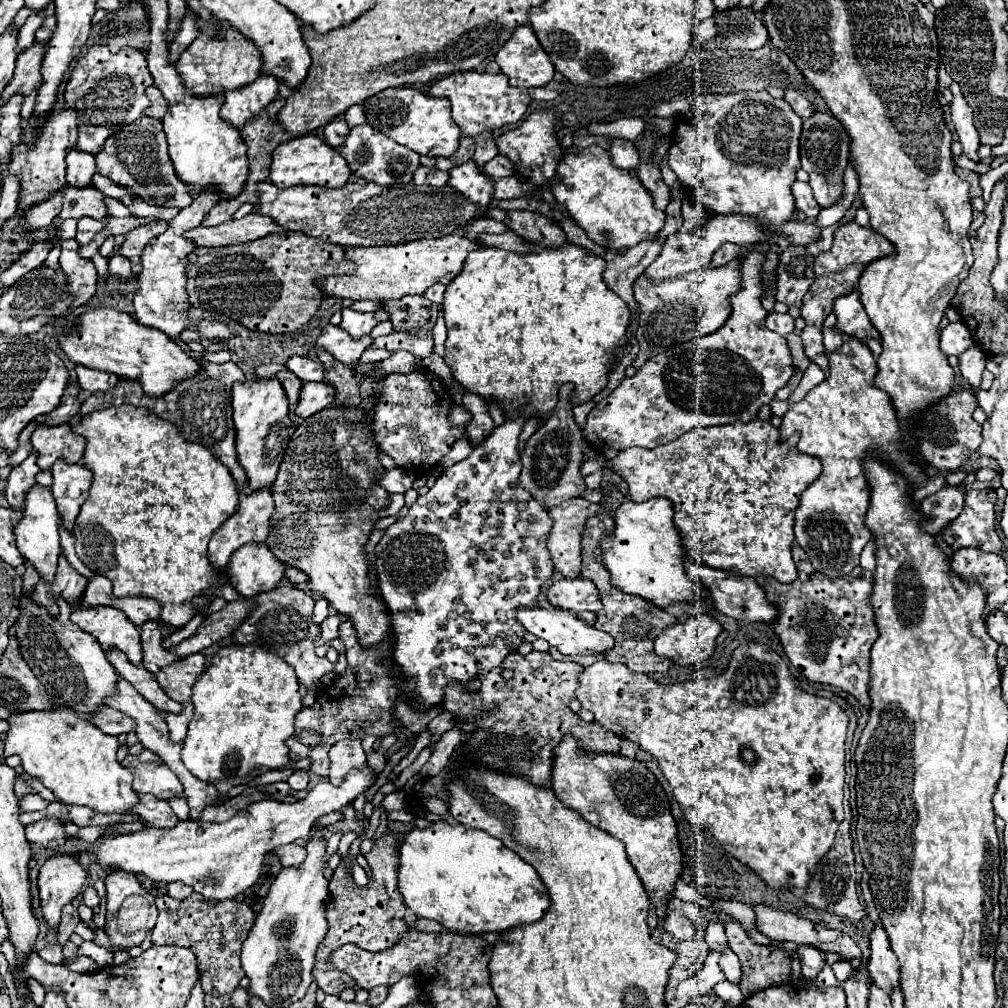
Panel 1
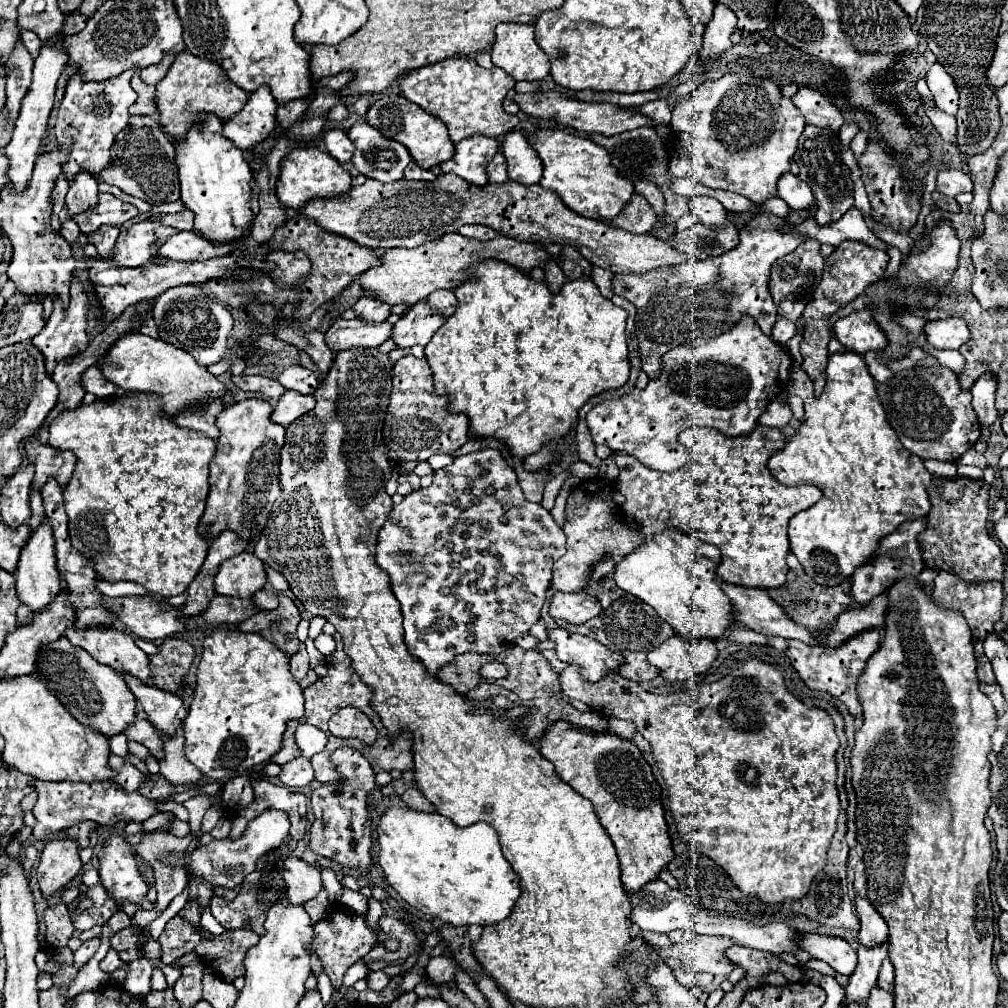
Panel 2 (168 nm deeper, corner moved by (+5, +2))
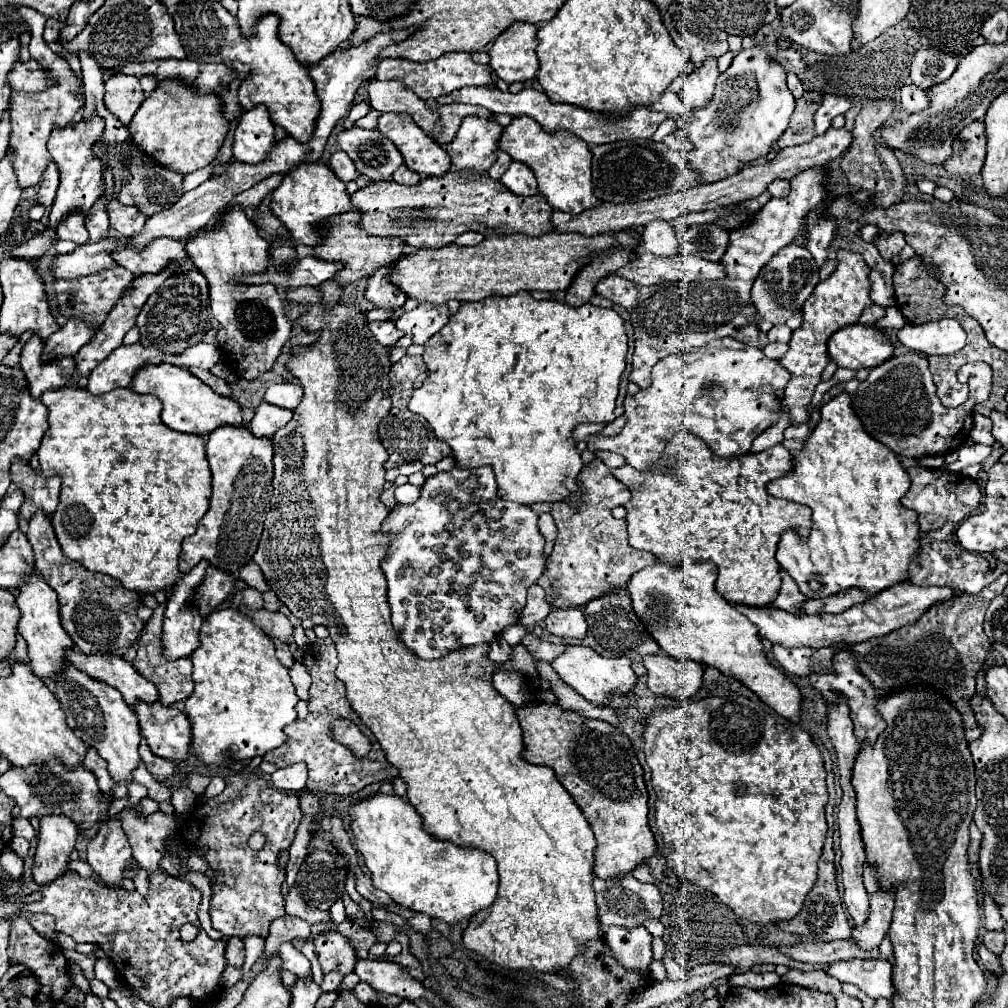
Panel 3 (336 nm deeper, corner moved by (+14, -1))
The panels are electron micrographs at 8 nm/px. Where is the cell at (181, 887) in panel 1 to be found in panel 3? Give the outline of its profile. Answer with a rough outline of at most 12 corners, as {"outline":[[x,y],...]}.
{"outline":[[129,780],[121,824],[133,858],[147,874],[161,870],[175,816],[137,818],[133,806],[147,788]]}

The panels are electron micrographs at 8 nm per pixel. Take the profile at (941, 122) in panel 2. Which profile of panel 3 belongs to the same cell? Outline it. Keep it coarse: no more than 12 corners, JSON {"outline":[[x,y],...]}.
{"outline":[[915,84],[901,88],[907,114],[929,108],[929,98]]}

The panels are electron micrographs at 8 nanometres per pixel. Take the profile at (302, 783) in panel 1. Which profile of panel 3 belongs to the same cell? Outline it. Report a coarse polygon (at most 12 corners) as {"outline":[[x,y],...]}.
{"outline":[[301,762],[279,768],[271,783],[279,790],[303,790],[307,768]]}

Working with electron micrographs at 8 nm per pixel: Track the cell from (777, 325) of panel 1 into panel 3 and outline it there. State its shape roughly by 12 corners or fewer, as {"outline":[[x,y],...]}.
{"outline":[[773,326],[769,342],[789,342],[789,326]]}

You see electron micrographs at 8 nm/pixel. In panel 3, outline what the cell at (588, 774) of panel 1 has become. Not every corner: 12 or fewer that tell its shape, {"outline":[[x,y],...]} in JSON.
{"outline":[[559,704],[519,708],[525,760],[595,832],[595,876],[657,852],[629,738]]}

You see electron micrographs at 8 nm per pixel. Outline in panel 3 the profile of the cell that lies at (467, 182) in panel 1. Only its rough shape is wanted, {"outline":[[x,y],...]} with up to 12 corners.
{"outline":[[467,116],[447,144],[451,170],[485,174],[503,128]]}

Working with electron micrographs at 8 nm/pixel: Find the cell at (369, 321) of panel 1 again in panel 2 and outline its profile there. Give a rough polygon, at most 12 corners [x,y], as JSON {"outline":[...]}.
{"outline":[[364,293],[354,311],[364,321],[386,321],[392,305]]}

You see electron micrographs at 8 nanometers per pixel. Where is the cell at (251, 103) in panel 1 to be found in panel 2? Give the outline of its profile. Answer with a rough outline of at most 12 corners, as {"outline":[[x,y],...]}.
{"outline":[[268,87],[250,95],[242,113],[226,121],[224,137],[252,149],[276,127]]}

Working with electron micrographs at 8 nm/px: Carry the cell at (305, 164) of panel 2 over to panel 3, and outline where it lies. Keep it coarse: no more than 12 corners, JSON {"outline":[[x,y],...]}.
{"outline":[[297,164],[271,194],[271,212],[305,246],[315,224],[351,210],[327,164]]}

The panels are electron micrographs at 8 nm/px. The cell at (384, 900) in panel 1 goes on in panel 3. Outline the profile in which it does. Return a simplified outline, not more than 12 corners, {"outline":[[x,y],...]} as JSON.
{"outline":[[341,932],[311,938],[323,970],[321,990],[339,990],[357,954]]}

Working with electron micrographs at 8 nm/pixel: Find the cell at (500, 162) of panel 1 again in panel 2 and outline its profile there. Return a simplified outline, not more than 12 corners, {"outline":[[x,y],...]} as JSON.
{"outline":[[498,151],[488,165],[492,183],[506,183],[506,157]]}

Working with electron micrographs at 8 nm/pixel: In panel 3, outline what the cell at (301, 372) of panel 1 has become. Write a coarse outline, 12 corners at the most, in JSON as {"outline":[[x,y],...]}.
{"outline":[[291,382],[271,384],[265,402],[295,410],[303,388]]}

